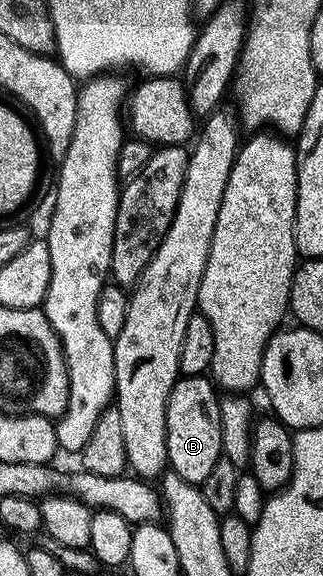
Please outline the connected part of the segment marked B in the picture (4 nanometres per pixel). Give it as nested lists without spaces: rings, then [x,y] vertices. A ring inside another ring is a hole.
[[[179,376],[166,401],[166,459],[169,468],[189,484],[199,486],[223,457],[220,393],[209,376]]]

